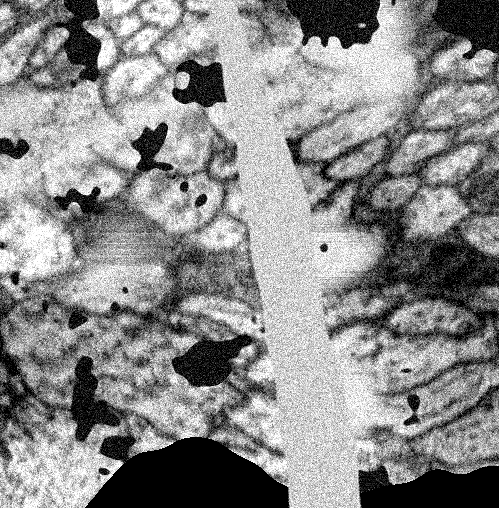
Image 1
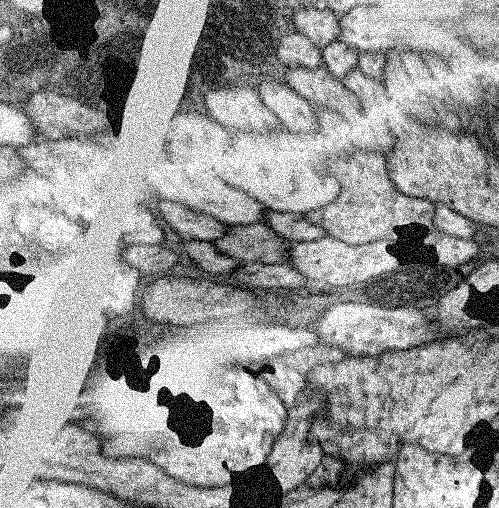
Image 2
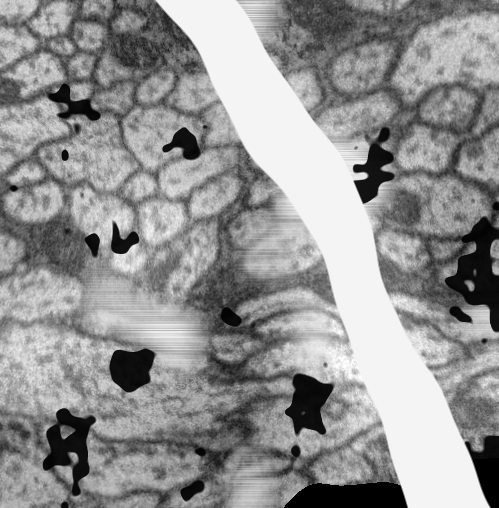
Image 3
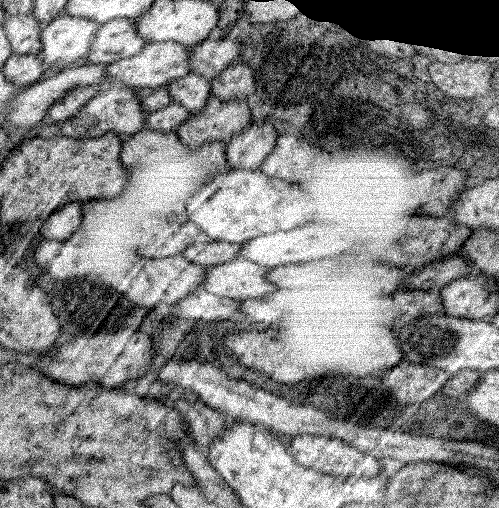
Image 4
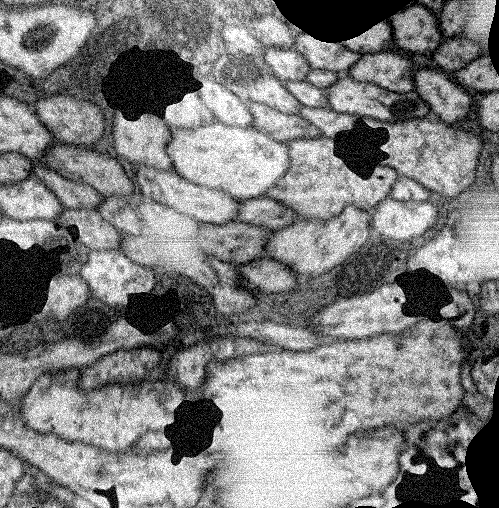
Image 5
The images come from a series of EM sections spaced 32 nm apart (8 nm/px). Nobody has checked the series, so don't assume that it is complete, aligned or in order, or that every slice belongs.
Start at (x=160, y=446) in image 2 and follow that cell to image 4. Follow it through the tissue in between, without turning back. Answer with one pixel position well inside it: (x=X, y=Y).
(x=259, y=468)

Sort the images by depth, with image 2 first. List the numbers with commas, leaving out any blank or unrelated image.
2, 4, 1, 5, 3

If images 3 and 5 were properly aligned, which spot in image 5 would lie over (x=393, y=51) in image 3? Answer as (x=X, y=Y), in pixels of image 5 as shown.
(x=47, y=113)

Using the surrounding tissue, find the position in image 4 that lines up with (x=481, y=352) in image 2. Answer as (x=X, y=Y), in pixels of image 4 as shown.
(x=0, y=381)

